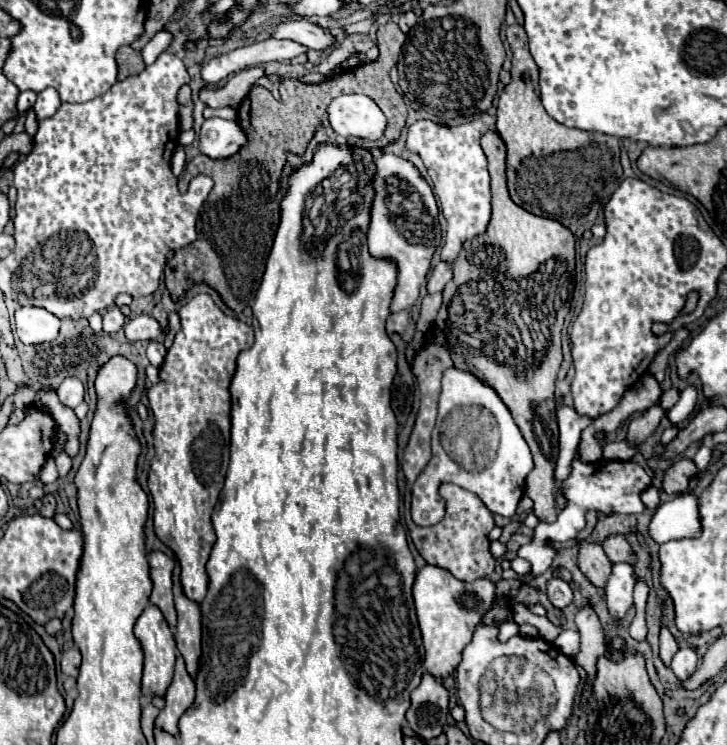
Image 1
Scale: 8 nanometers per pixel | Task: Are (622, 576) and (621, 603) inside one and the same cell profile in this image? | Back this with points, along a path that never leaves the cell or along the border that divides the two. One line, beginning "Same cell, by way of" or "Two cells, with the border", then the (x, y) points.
Same cell, by way of (620, 594)

